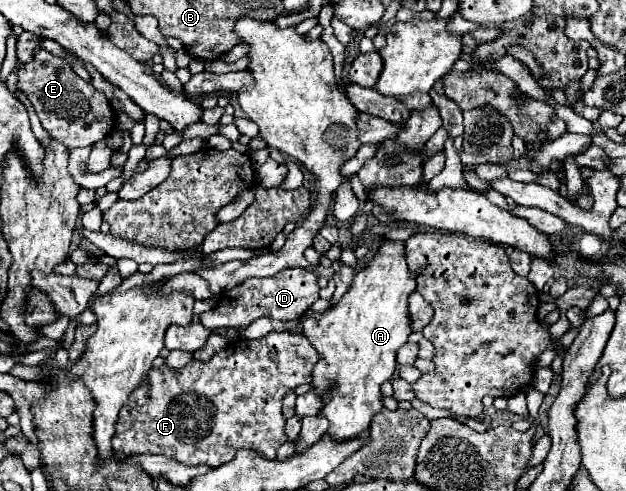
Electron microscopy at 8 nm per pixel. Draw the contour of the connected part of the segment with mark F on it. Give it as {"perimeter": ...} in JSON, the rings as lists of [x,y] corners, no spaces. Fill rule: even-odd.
{"perimeter":[[[272,331],[260,339],[236,339],[234,347],[226,347],[208,361],[192,359],[182,369],[158,367],[148,373],[148,383],[136,388],[128,403],[122,407],[116,424],[116,437],[112,447],[120,455],[136,455],[150,451],[166,455],[182,465],[208,465],[218,467],[232,459],[238,449],[252,449],[266,459],[274,459],[278,447],[284,443],[284,417],[282,399],[298,385],[312,381],[312,367],[320,359],[316,349],[304,333]]]}

